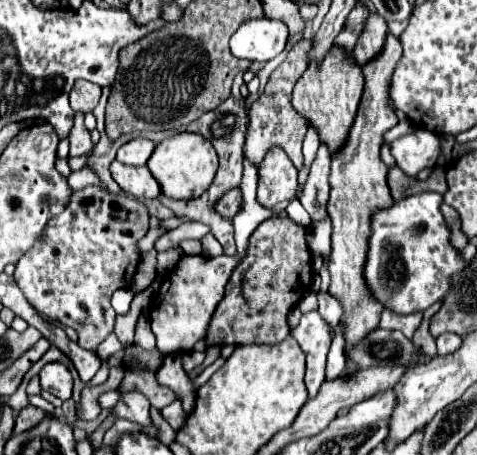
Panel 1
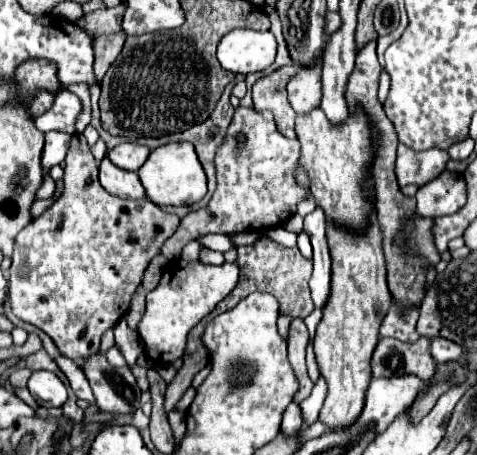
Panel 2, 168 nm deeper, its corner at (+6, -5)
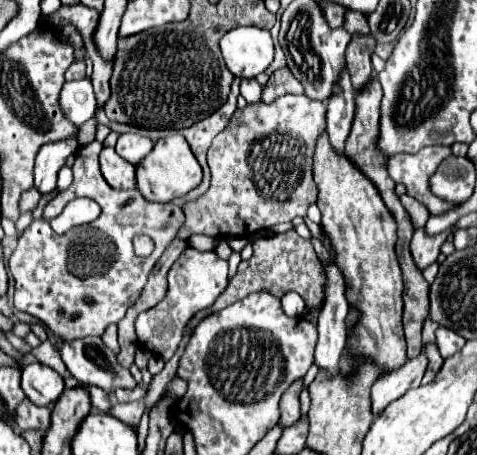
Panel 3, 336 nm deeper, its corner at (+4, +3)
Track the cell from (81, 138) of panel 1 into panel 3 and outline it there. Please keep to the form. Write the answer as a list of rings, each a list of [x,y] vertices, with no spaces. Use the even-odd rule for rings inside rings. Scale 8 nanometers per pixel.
[[[95,140],[75,154],[75,180],[71,188],[59,192],[45,206],[41,220],[27,226],[9,258],[9,270],[15,278],[15,308],[39,318],[53,336],[61,340],[101,336],[109,324],[117,324],[127,308],[137,302],[151,268],[185,222],[181,206],[173,202],[151,204],[143,200],[139,190],[115,192],[99,172],[101,148],[103,146]],[[81,196],[93,198],[101,206],[99,218],[63,236],[55,234],[49,220],[59,216],[71,200]],[[137,234],[147,234],[155,242],[151,256],[139,258],[133,254],[133,238]]]

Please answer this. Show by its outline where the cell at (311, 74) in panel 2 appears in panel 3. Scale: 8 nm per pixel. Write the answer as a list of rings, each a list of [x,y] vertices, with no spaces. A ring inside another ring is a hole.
[[[287,94],[273,104],[247,104],[243,110],[237,110],[229,120],[229,126],[215,136],[207,152],[211,186],[203,196],[183,206],[187,220],[179,230],[179,238],[187,240],[193,234],[207,234],[213,238],[245,238],[245,234],[253,236],[263,228],[291,222],[297,216],[307,216],[307,208],[317,202],[319,194],[313,180],[313,152],[315,142],[323,132],[325,104],[319,104],[319,100],[307,100],[303,94]]]

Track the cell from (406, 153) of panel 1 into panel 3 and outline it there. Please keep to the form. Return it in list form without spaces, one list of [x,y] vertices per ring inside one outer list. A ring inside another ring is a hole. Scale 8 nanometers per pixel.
[[[427,146],[413,156],[391,156],[391,160],[387,160],[387,172],[395,182],[401,182],[407,194],[419,200],[431,216],[439,216],[457,206],[435,196],[429,186],[429,178],[447,156],[451,156],[449,146]]]

